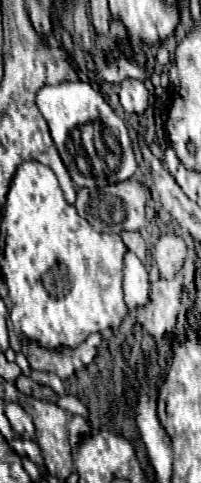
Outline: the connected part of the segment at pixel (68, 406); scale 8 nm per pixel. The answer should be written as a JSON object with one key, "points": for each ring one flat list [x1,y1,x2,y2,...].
{"points":[[65,395,59,398,57,404,61,408,71,412,72,414,78,414,83,416,86,419,87,423,90,425,88,419,88,410,76,397,71,395]]}

